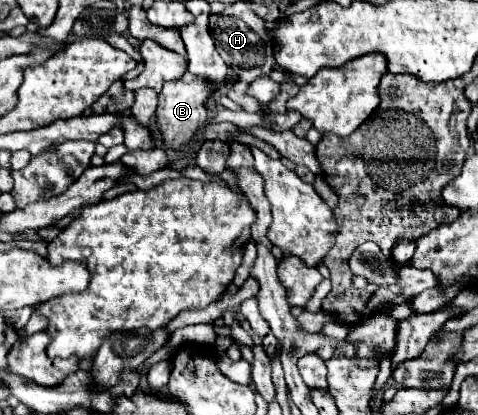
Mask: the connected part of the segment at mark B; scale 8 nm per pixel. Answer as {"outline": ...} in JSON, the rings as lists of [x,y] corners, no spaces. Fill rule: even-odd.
{"outline":[[[185,72],[179,82],[167,82],[159,94],[159,106],[157,106],[157,122],[163,132],[163,140],[169,148],[177,150],[187,146],[193,140],[193,134],[207,124],[207,108],[205,102],[213,92],[217,92],[223,86],[229,86],[235,78],[225,76],[221,82],[211,82],[207,78],[195,76],[191,72]]]}

